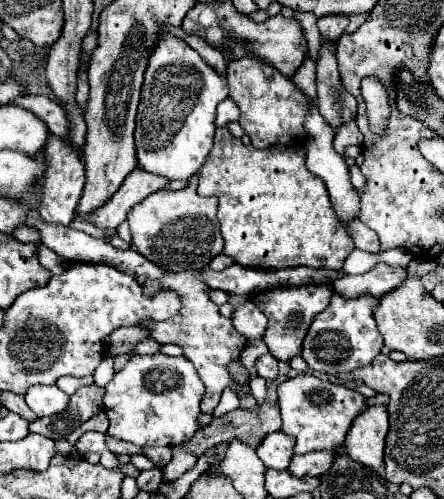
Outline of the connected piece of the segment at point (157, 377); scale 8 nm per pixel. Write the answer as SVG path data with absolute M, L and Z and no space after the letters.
M163 353L135 355L127 365L115 373L107 383L105 413L109 417L107 435L143 447L175 447L191 439L195 433L197 417L201 415L199 403L205 393L195 367L183 355L169 357Z

